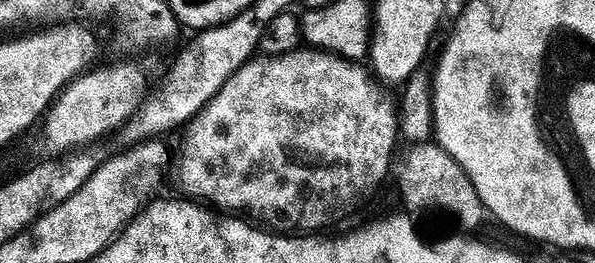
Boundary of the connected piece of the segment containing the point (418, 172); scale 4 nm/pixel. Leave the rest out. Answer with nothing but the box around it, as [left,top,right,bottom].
[392,142,488,231]

